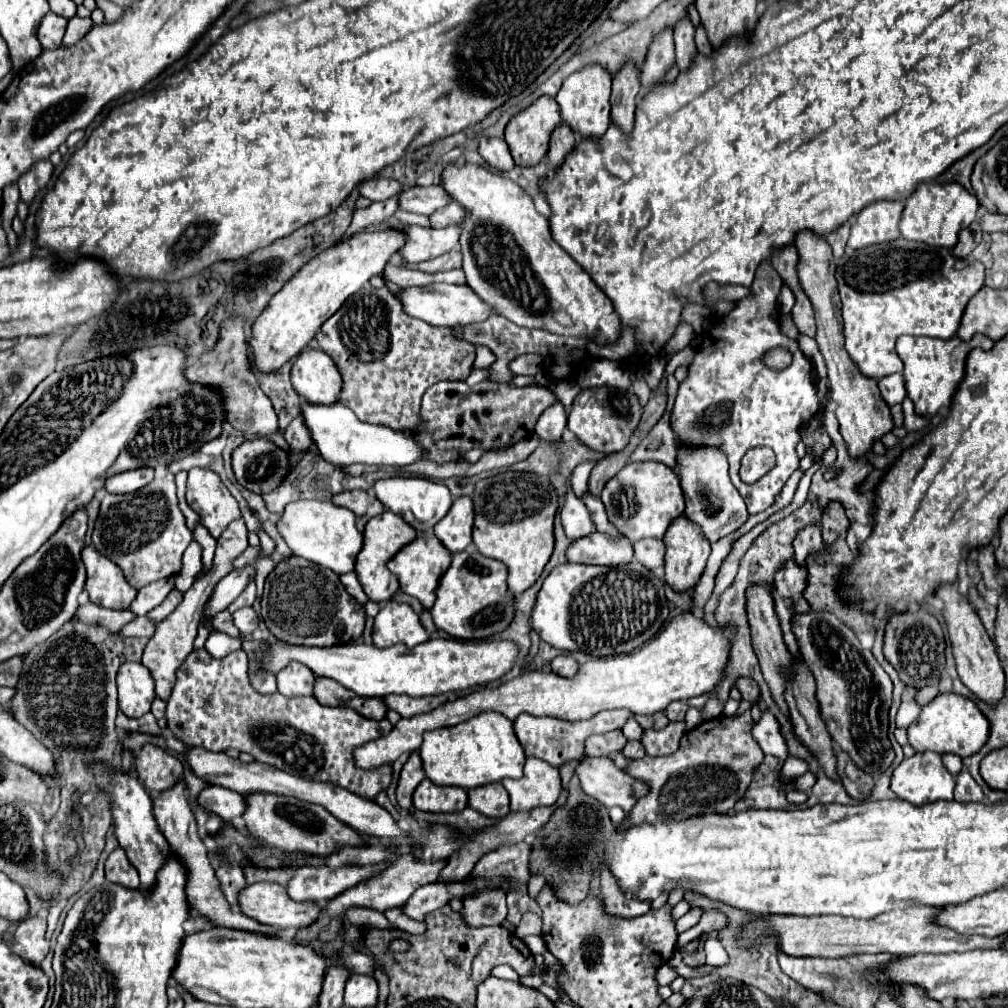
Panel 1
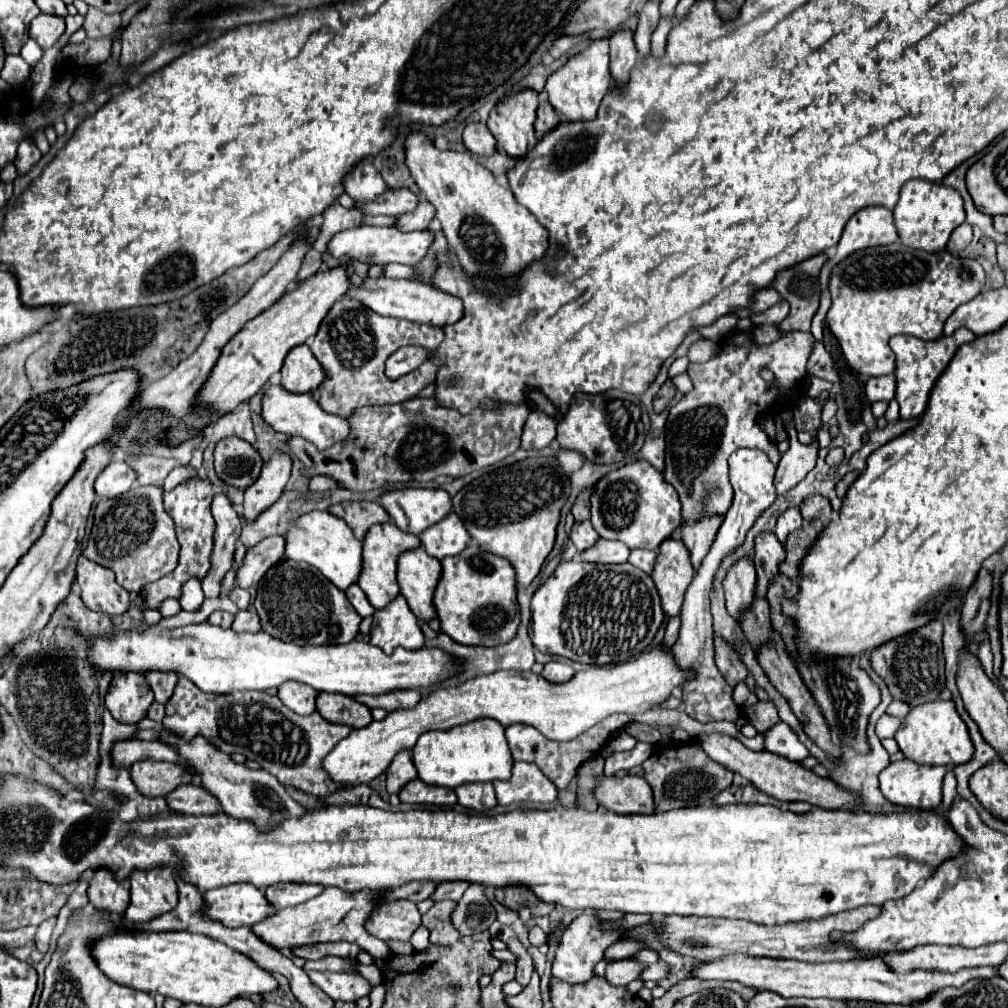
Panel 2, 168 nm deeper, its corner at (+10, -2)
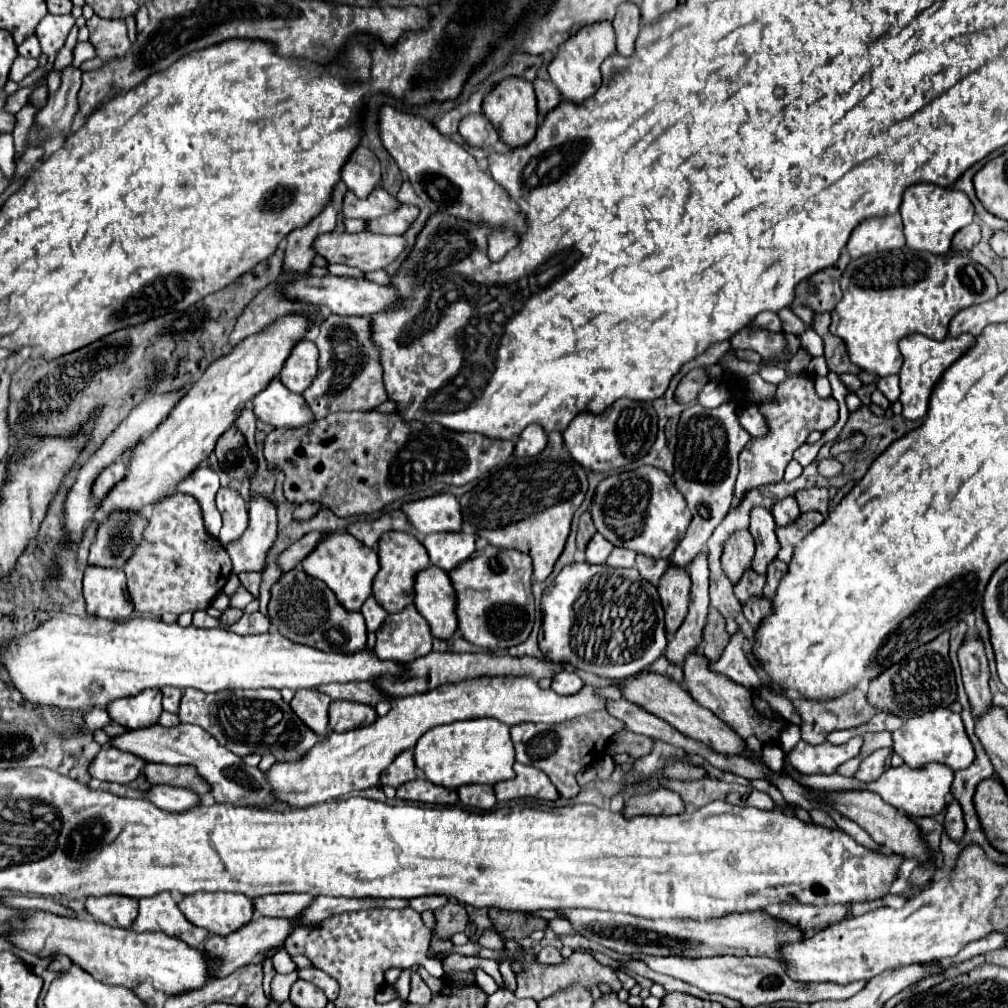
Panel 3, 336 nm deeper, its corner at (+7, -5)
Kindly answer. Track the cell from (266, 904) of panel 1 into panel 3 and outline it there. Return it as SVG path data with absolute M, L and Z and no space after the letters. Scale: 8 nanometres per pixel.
M194 893L194 895L186 895L178 901L178 909L186 915L186 919L190 923L194 923L196 927L208 929L214 935L230 935L236 929L240 929L242 925L246 925L254 915L252 899L248 899L246 895L238 895L238 893Z

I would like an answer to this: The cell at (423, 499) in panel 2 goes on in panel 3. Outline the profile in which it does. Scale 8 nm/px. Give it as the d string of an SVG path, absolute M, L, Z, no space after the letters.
M440 493L426 499L406 503L402 511L408 515L418 533L454 533L462 529L460 503L452 493Z

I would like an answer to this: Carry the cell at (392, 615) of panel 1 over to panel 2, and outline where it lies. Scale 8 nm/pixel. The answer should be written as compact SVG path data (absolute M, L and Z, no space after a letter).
M397 596L385 608L375 610L369 642L379 646L385 654L391 654L397 646L407 650L417 650L423 646L425 636L403 596Z

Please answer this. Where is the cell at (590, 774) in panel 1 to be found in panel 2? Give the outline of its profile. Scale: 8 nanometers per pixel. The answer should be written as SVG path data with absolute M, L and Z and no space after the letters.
M597 776L595 800L599 806L617 814L651 814L651 786L641 776Z

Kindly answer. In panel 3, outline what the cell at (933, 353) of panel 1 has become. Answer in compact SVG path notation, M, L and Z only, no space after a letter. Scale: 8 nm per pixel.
M914 333L908 335L900 341L900 351L904 355L904 365L899 371L900 393L899 401L902 403L902 415L906 419L922 419L928 411L928 401L930 401L930 393L936 385L936 381L942 377L942 373L956 361L960 359L972 345L976 343L974 335L960 335L960 337L946 337L944 341L936 341L930 339L926 335Z

